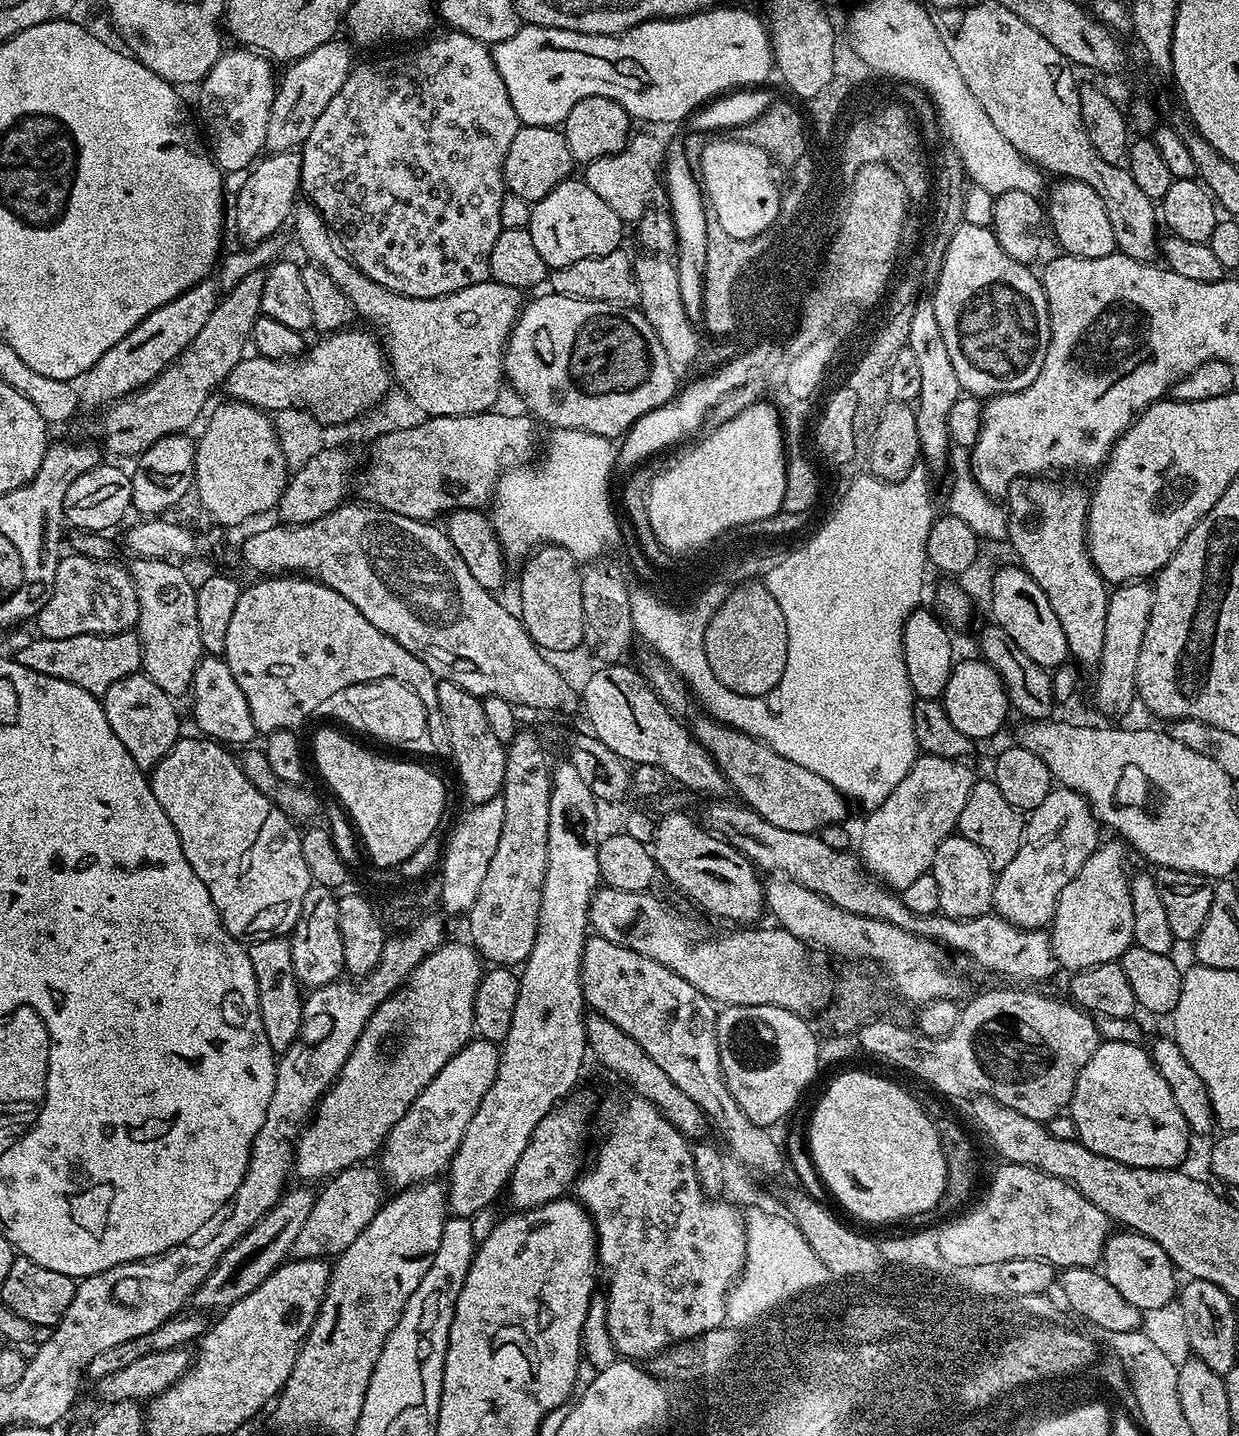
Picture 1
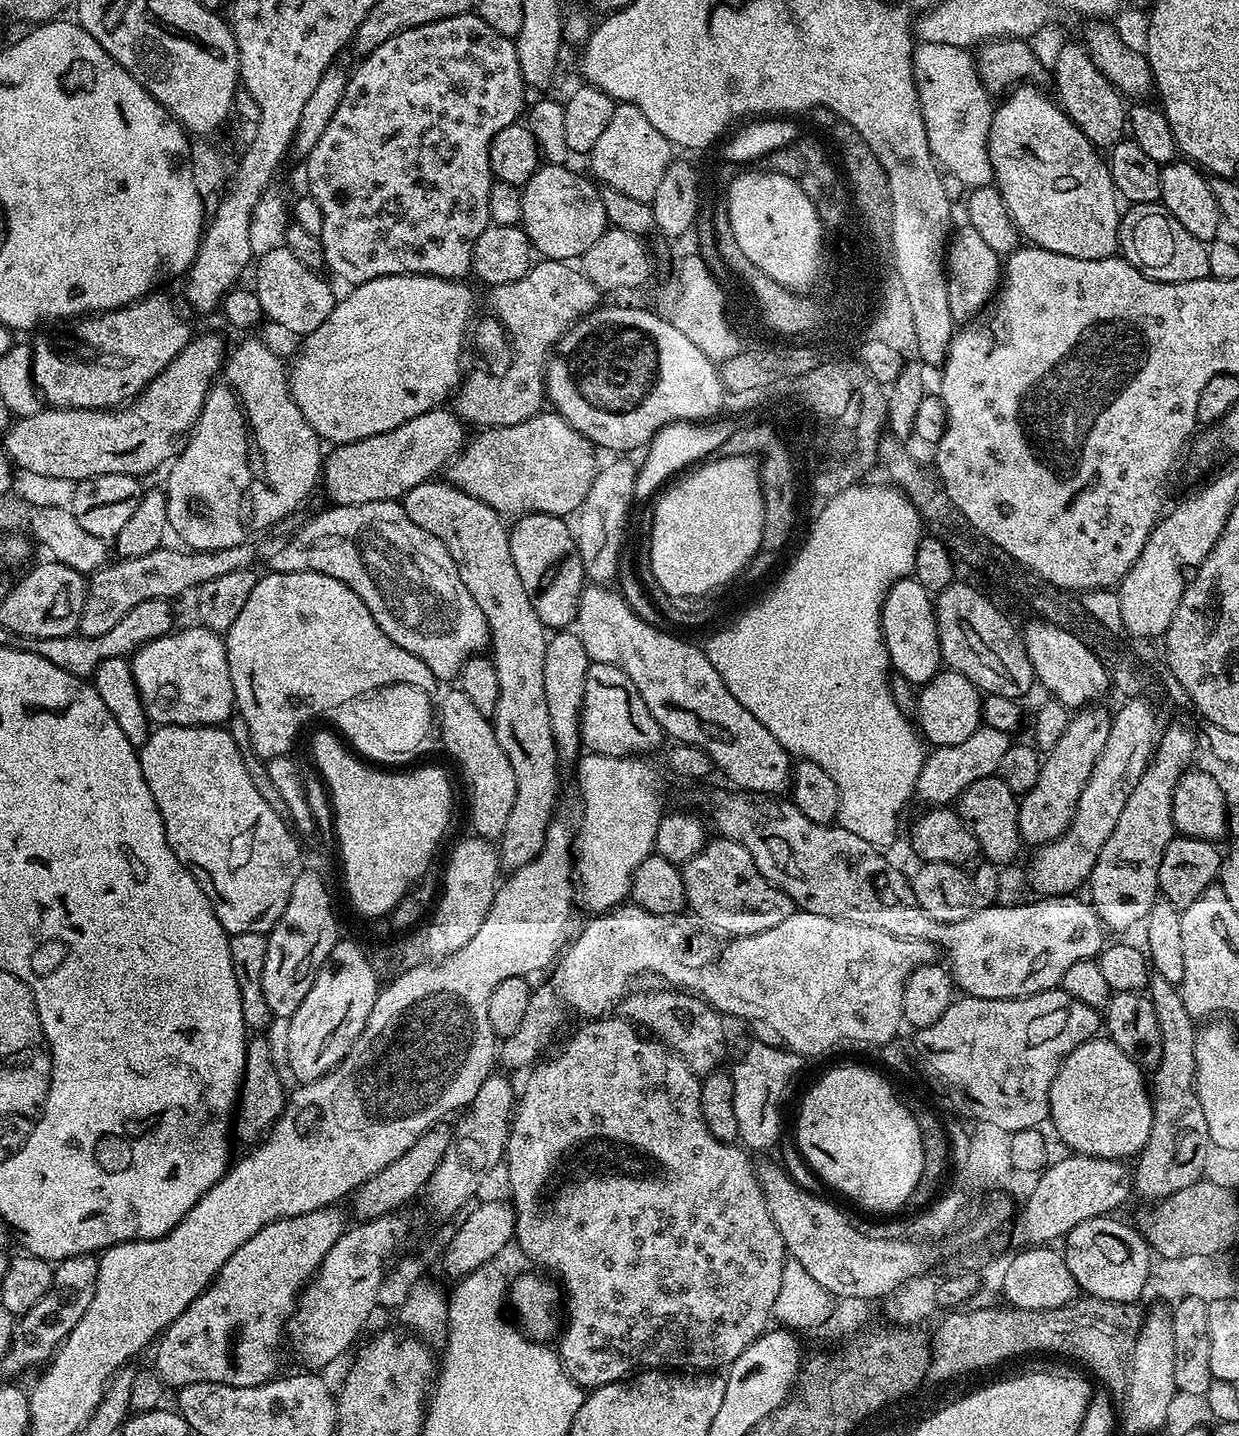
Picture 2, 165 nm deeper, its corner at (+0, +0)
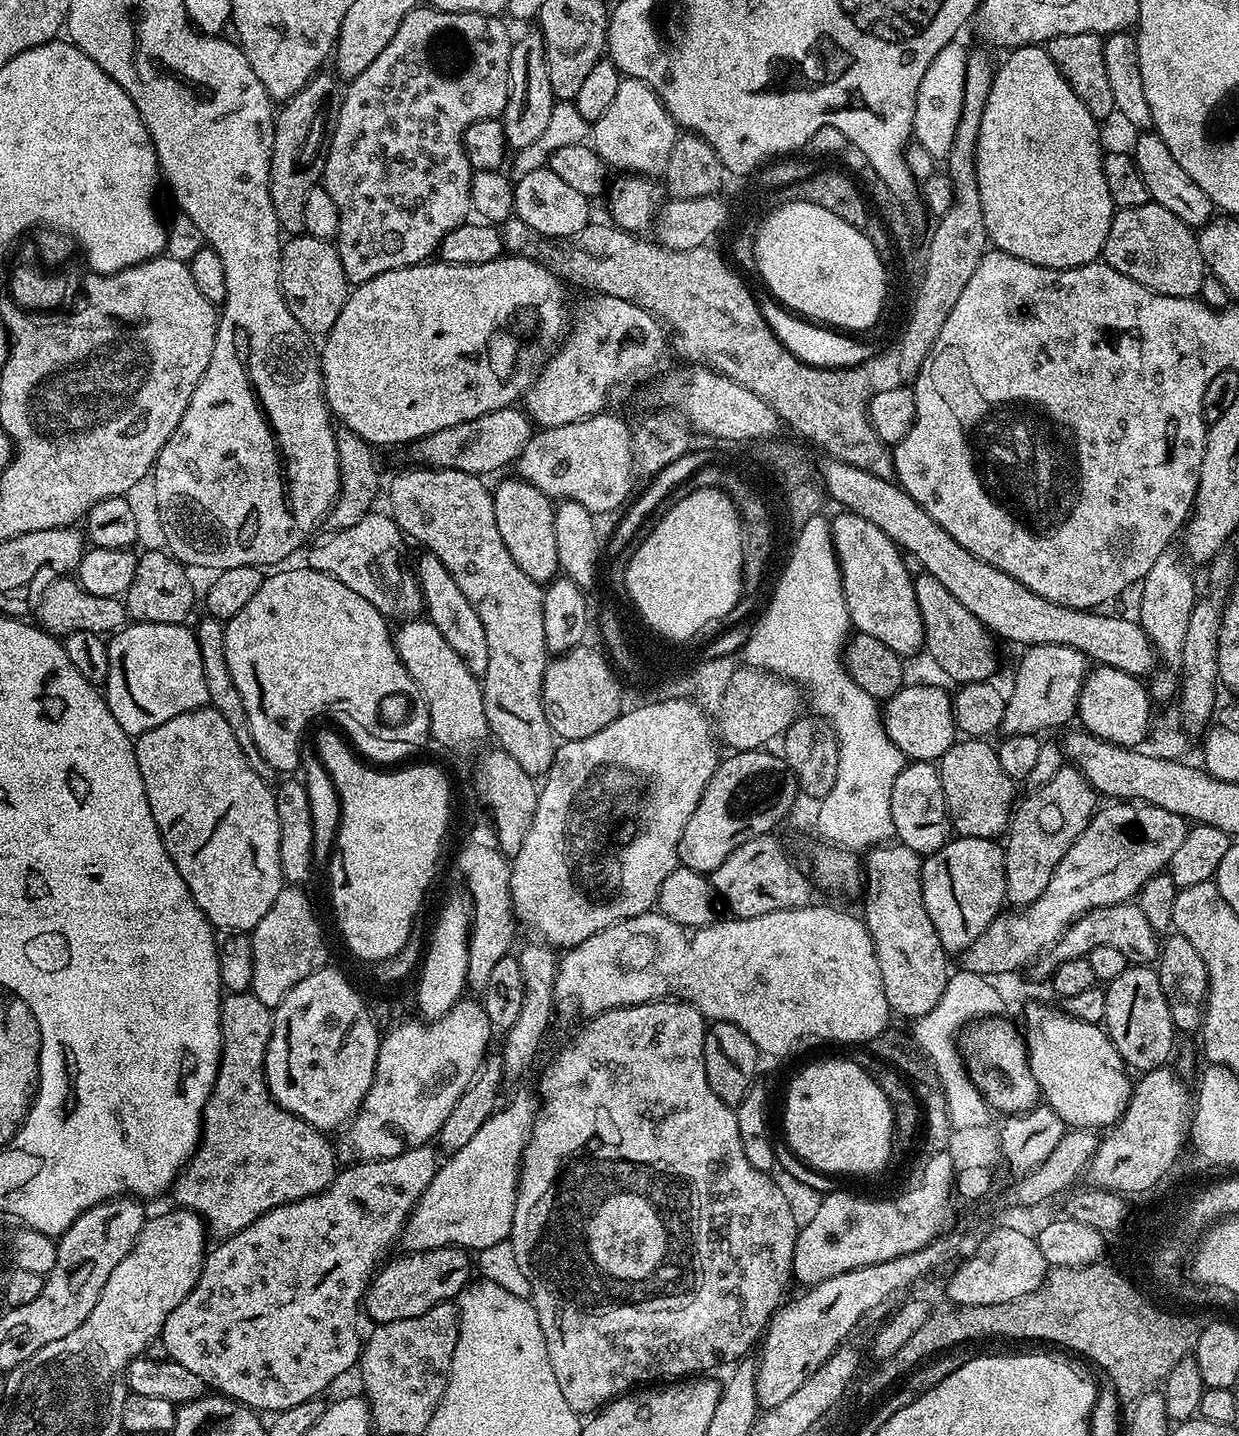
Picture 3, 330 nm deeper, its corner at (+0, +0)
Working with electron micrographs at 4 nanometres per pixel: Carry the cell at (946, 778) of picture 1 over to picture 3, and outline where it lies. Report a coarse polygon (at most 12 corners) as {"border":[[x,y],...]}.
{"border":[[1069,644],[1023,649],[999,731],[1077,719],[1090,671]]}

